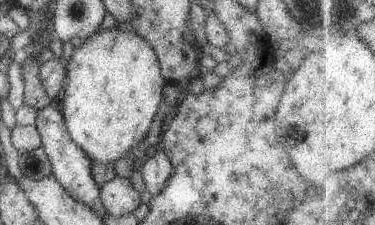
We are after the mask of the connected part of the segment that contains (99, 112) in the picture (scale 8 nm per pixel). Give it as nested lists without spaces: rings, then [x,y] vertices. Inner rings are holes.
[[[113,26],[107,30],[97,30],[85,38],[83,44],[73,50],[64,66],[67,80],[61,115],[68,136],[92,163],[112,166],[115,161],[131,154],[132,148],[138,147],[150,129],[153,116],[162,109],[162,87],[167,83],[161,77],[156,55],[145,40]]]

